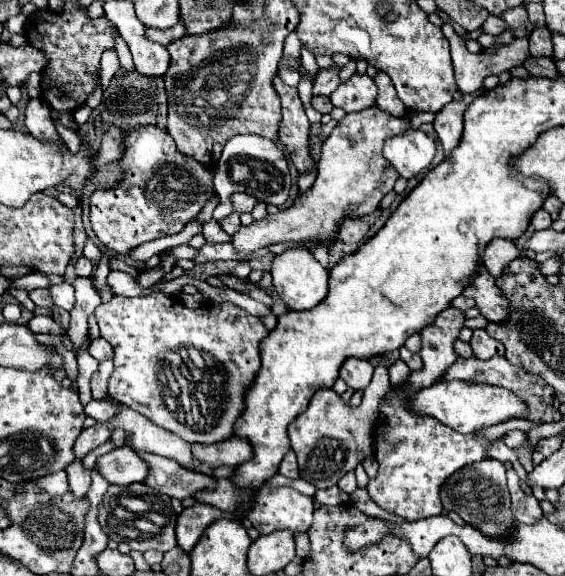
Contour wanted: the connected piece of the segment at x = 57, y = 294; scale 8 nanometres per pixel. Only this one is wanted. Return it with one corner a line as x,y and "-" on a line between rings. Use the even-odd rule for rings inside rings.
61,283
61,285
51,285
47,287
51,293
51,299
57,307
69,311
75,305
75,295
73,295
73,287
69,283

